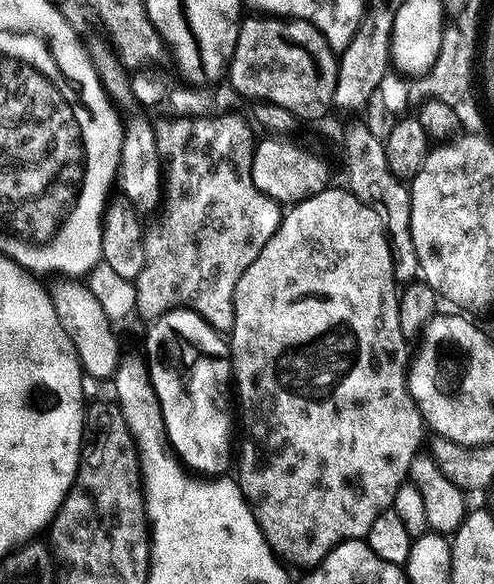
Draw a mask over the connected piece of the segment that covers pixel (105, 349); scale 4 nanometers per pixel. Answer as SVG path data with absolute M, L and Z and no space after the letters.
M75 281L62 282L63 285L57 289L50 290L53 299L53 307L57 311L57 319L61 319L61 327L65 327L65 335L73 343L73 347L79 356L79 364L82 365L84 374L91 377L114 378L115 368L120 363L121 352L119 353L119 341L115 338L116 326L105 315L105 307L97 303L93 291L79 285Z

